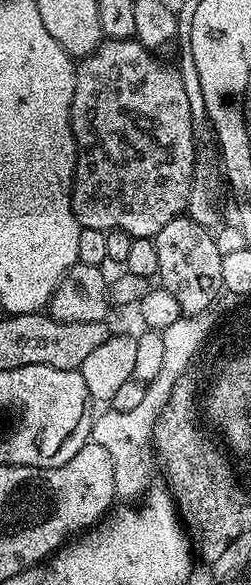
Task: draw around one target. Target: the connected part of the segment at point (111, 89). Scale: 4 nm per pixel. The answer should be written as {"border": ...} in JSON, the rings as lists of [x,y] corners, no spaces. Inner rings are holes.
{"border":[[[108,39],[97,47],[93,55],[85,55],[79,60],[76,68],[76,84],[72,98],[72,132],[76,142],[76,172],[72,182],[72,208],[74,217],[79,221],[81,228],[89,227],[105,233],[121,231],[131,235],[133,239],[152,239],[170,221],[174,221],[188,210],[193,175],[198,162],[196,155],[196,135],[191,119],[189,98],[183,89],[180,74],[175,66],[167,67],[151,50],[143,44],[131,39]]]}

